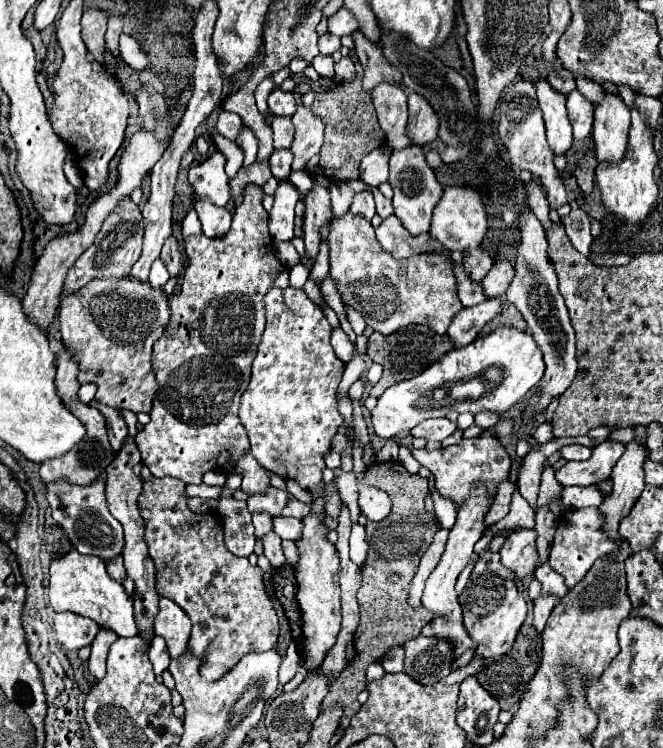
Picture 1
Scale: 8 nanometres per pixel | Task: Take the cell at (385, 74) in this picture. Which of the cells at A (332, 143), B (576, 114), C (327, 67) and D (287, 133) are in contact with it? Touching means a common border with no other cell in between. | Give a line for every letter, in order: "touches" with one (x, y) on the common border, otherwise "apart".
A: touches (362, 78)
B: apart
C: apart
D: apart

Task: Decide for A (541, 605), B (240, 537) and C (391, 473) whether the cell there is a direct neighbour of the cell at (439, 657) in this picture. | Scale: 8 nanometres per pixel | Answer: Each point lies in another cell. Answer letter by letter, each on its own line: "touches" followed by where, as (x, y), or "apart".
A: apart
B: apart
C: touches (411, 639)

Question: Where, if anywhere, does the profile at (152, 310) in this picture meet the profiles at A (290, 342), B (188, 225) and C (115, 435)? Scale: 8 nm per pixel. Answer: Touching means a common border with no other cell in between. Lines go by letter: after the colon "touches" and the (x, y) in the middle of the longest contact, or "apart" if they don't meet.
A: apart
B: apart
C: touches (106, 404)

